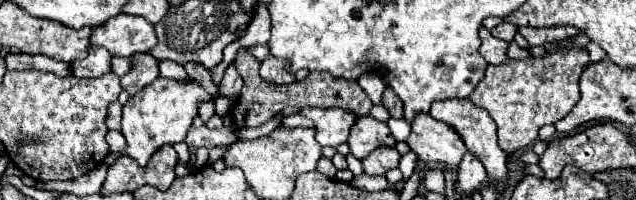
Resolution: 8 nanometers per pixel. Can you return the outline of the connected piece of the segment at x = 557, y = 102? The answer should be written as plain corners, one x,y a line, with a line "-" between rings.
564,47
562,51
550,51
546,57
536,59
528,57
524,61
510,59
500,65
488,65
482,81
476,85
472,95
468,97
474,105
486,109
490,117
494,119
498,127
498,145
508,153
516,153
522,147
530,147
538,139
538,129
542,125
554,125
560,121
560,117
568,115
570,109
580,101
580,91
578,91
578,79
582,71
588,67
588,51
586,49
574,49
574,47

